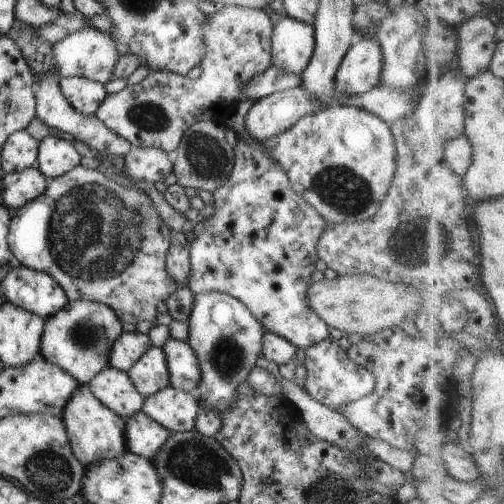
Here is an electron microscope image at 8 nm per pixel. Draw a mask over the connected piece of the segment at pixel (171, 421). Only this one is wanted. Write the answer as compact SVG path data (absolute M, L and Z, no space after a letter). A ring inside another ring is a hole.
M169 384L164 390L147 396L141 411L170 432L184 433L195 431L202 408L192 394Z

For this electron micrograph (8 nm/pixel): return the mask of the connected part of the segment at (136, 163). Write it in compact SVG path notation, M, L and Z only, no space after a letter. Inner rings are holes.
M134 147L125 156L124 176L131 180L158 182L173 170L173 162L167 152L152 147Z

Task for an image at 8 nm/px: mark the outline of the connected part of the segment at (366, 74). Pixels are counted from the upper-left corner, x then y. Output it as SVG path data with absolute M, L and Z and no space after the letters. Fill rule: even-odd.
M363 37L349 50L336 74L335 90L363 94L380 83L384 68L382 48L376 39Z

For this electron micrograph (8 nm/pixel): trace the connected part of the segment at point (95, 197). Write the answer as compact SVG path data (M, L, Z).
M76 165L71 171L53 178L40 196L13 211L7 241L22 265L52 276L64 289L69 301L84 299L104 303L112 308L121 323L136 325L142 320L156 323L158 302L181 288L170 278L165 263L173 244L171 232L148 195L117 184L99 168Z

